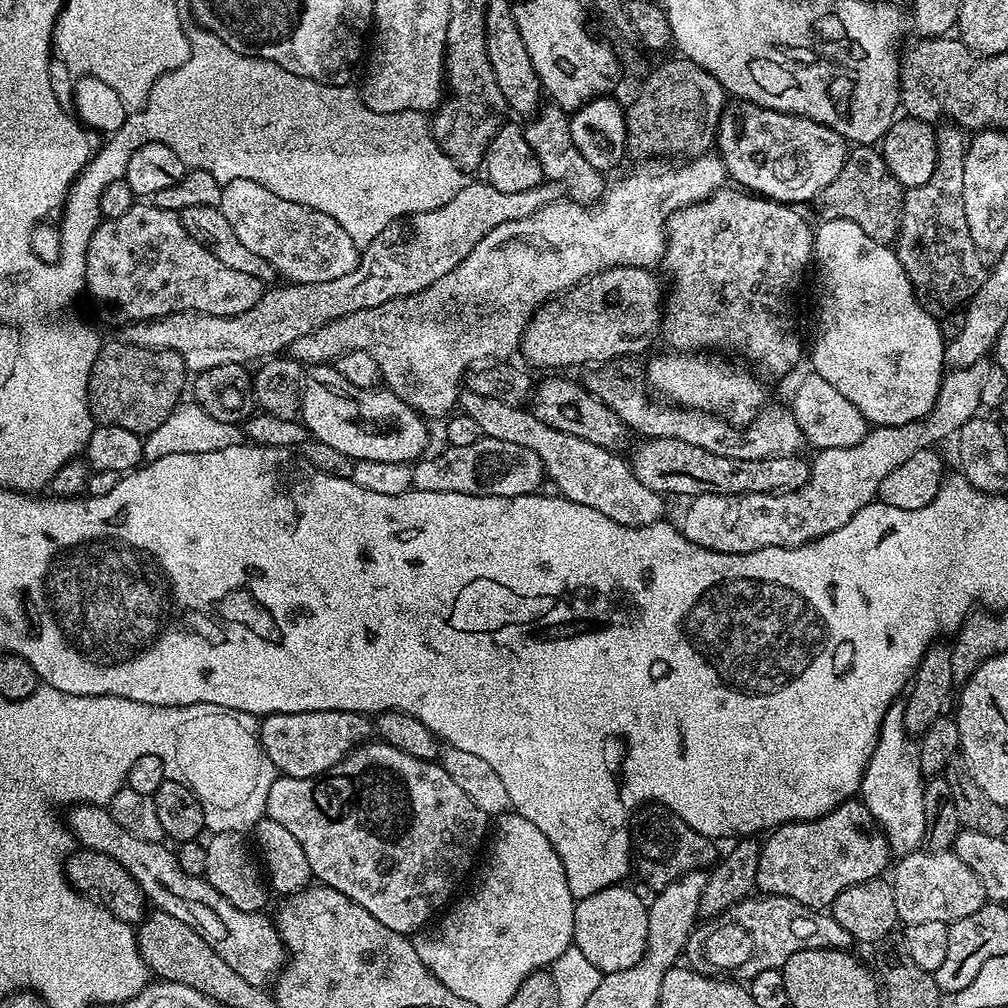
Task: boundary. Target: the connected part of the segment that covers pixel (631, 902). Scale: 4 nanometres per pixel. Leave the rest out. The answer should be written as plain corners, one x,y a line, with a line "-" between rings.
620,886
616,892
616,916
584,916
574,918
573,945
590,958
602,974
619,974
643,958
648,933
648,904
632,888

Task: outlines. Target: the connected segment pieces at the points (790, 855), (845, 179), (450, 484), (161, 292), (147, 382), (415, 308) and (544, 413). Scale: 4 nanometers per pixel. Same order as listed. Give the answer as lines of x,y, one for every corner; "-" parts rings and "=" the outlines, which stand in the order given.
856,798
817,820
781,824
769,836
760,849
756,888
769,896
794,898
809,910
827,909
847,887
879,877
883,868
889,867
890,849
884,831
=
856,146
849,151
848,161
842,166
838,178
816,195
814,207
820,211
821,221
849,220
862,226
862,231
870,234
874,242
891,245
900,228
905,191
898,178
890,174
890,166
886,166
883,155
875,147
=
481,435
478,442
470,446
448,446
441,456
433,460
421,458
412,464
412,488
417,492
453,492
454,494
474,494
475,496
530,496
537,491
540,483
545,483
544,464
524,446
514,446
514,442
502,442
498,438
=
151,202
133,203
132,208
126,210
126,214
122,214
122,218
117,220
101,219
98,230
94,230
94,238
90,238
90,250
86,254
87,295
89,297
92,295
110,315
117,316
118,319
124,320
123,322
152,320
155,316
165,316
171,312
205,312
211,316
233,316
250,310
250,306
254,306
263,298
265,291
265,281
254,278
250,274
241,274
239,270
230,270
230,266
218,262
218,258
214,258
214,254
210,254
210,250
206,250
194,238
190,238
190,234
186,234
186,226
182,226
177,213
155,208
=
117,338
103,345
90,370
88,379
88,408
97,425
109,424
134,430
147,438
170,418
186,392
186,369
182,358
174,350
150,350
137,344
129,344
=
712,154
697,156
687,162
663,162
661,159
652,158
641,164
644,165
641,168
634,169
629,176
622,177
617,184
612,184
609,188
607,185
599,199
589,203
592,204
589,208
584,205
587,203
577,202
572,198
561,198
555,204
542,206
542,210
534,210
534,214
530,214
530,218
518,218
514,222
502,222
502,226
494,226
494,230
490,230
490,234
486,234
486,238
482,238
482,242
478,242
478,246
474,246
474,250
470,250
470,254
466,254
466,258
462,258
462,262
458,262
458,266
454,266
454,270
450,270
450,274
442,274
442,278
438,278
438,282
430,282
430,286
426,286
426,290
418,290
414,294
406,294
402,298
382,302
382,306
370,306
370,310
354,310
354,314
346,314
342,318
332,320
326,326
322,326
293,342
290,349
291,359
299,361
304,366
315,366
335,361
336,357
343,354
343,352
365,352
378,362
380,374
387,391
394,393
402,402
406,402
406,406
412,409
413,413
420,415
421,412
424,416
447,417
457,407
462,391
462,381
469,371
475,369
481,362
504,362
512,358
512,355
515,357
520,347
520,339
524,337
526,326
531,322
533,314
547,300
567,292
568,289
580,284
588,276
607,268
634,266
635,268
655,269
664,259
666,229
670,216
679,208
685,208
710,198
726,184
724,164
=
552,374
549,380
535,385
530,397
530,410
546,426
554,426
554,430
562,430
562,434
574,434
574,438
582,438
586,442
594,442
594,446
602,446
617,454
623,453
628,444
630,429
622,418
599,399
593,396
583,383
575,384
572,380
563,380
563,375

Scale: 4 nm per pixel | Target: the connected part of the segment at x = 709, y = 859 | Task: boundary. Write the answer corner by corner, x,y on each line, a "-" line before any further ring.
644,806
633,815
630,821
630,839
634,872
637,872
652,890
670,886
680,876
688,872
708,870
717,863
717,841
710,836
698,834
678,814
669,812
660,806

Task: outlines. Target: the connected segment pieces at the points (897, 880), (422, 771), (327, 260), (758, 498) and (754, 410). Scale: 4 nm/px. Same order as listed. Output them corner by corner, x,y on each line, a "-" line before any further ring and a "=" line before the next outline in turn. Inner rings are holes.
917,850
908,856
901,856
895,861
891,869
890,883
894,892
894,901
897,906
897,918
901,925
918,924
920,922
942,922
951,925
958,919
964,919
967,915
973,914
986,903
986,897
982,890
982,882
978,882
978,874
962,862
955,852
928,852
=
383,742
372,743
353,748
342,762
321,776
273,779
268,786
266,816
286,826
298,838
312,875
319,883
346,894
346,898
370,910
382,926
415,934
445,907
443,904
448,899
453,899
452,891
459,886
460,879
473,871
476,851
484,840
484,831
490,828
490,816
457,787
440,762
413,758
=
234,178
234,182
225,184
219,208
242,246
258,254
258,258
266,258
277,274
285,276
285,281
293,284
330,282
334,278
342,278
342,274
350,274
350,270
354,270
360,262
361,249
354,246
354,238
350,238
350,234
346,234
346,230
342,230
342,226
330,218
330,214
322,214
298,202
286,202
286,198
278,198
278,194
266,190
266,186
250,182
250,178
=
981,362
972,364
969,368
955,368
949,371
944,377
944,381
940,383
940,394
936,399
936,406
931,412
927,413
923,418
914,418
909,422
905,422
902,426
876,426
873,427
862,438
862,442
858,442
858,446
846,446
845,448
822,448
815,453
816,457
811,457
810,467
808,470
808,480
798,490
783,492
747,492
741,496
719,496
713,492
705,492
693,499
692,504
684,512
684,524
682,523
682,531
685,539
690,542
702,546
706,550
714,550
715,552
729,552
730,554
742,554
743,552
753,552
754,550
762,550
770,546
783,546
783,548
797,548
800,544
811,544
813,540
830,534
834,530
838,530
838,526
846,526
846,522
850,522
850,518
854,518
854,514
858,514
858,510
862,510
867,504
873,503
877,499
880,487
882,486
882,478
886,478
886,474
890,474
890,470
898,470
898,466
902,466
902,462
908,461
912,455
918,454
918,450
923,448
931,448
939,445
939,440
955,437
956,433
966,422
970,422
973,416
981,411
983,400
982,392
986,384
987,376
990,368
987,363
=
668,354
648,364
648,380
669,405
708,412
733,426
747,426
765,407
764,388
744,368
724,360
703,360
700,354

